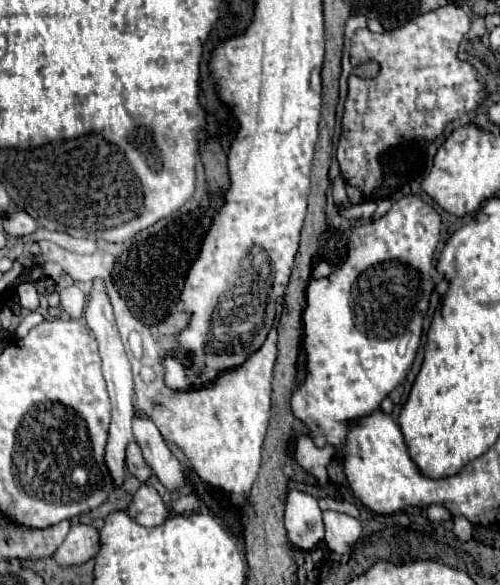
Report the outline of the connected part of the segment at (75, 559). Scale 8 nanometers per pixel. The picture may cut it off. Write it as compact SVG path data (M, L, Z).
M74 524L62 542L60 550L54 552L54 560L60 566L74 566L84 564L94 558L100 550L100 534L90 524Z

